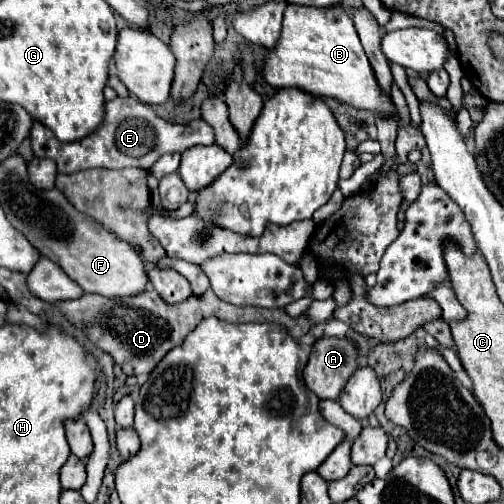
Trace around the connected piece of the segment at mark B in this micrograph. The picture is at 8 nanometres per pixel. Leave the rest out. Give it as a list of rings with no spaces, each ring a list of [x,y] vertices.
[[[288,4],[284,12],[282,36],[264,62],[264,78],[274,88],[302,88],[316,96],[336,96],[362,110],[392,114],[396,108],[378,88],[374,72],[358,40],[352,18],[340,8],[312,8]]]

